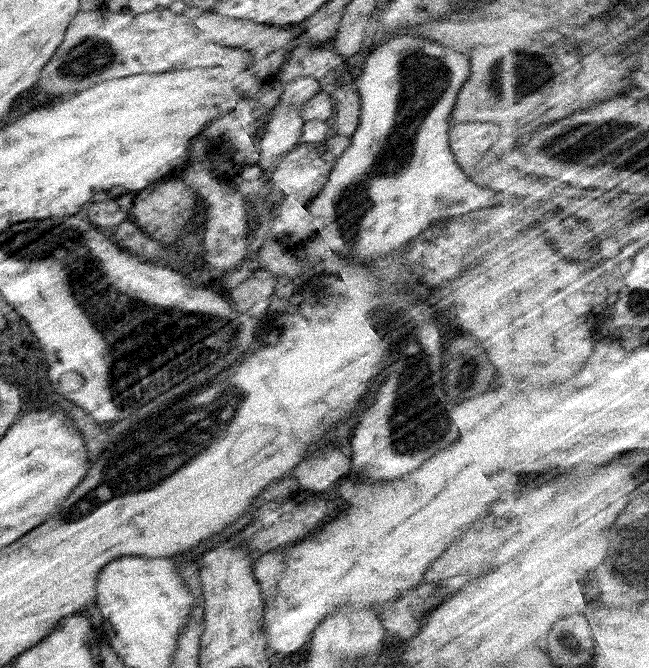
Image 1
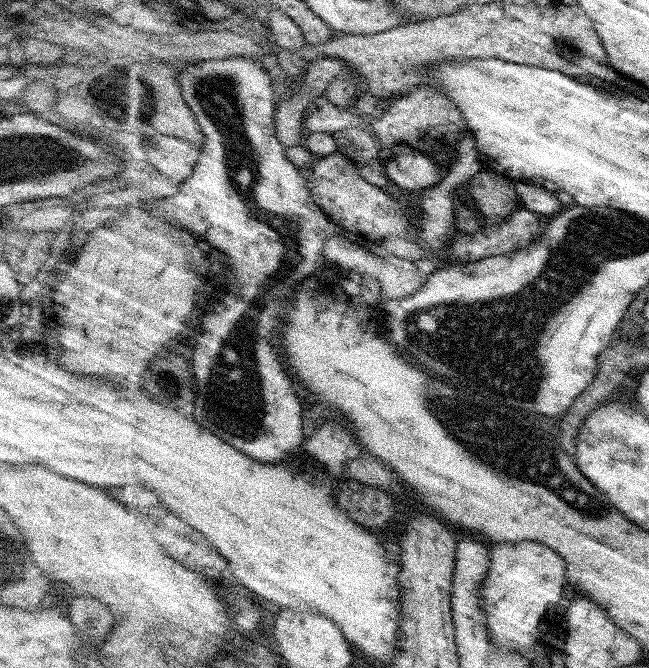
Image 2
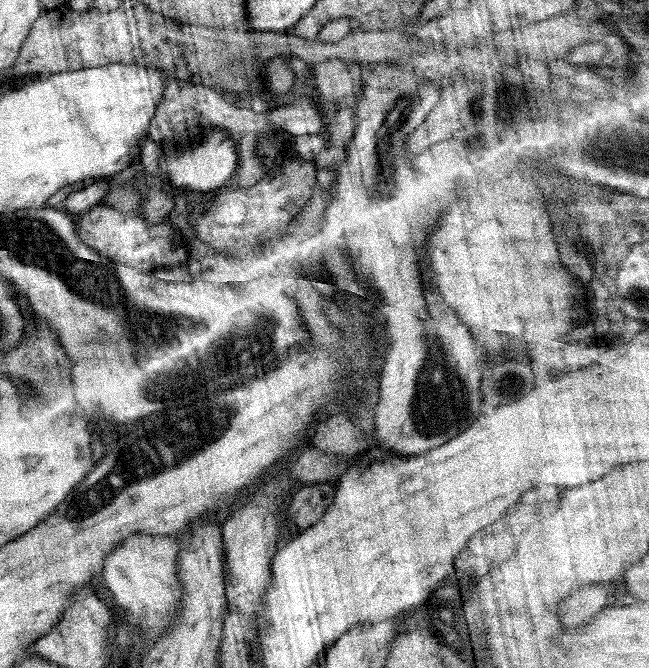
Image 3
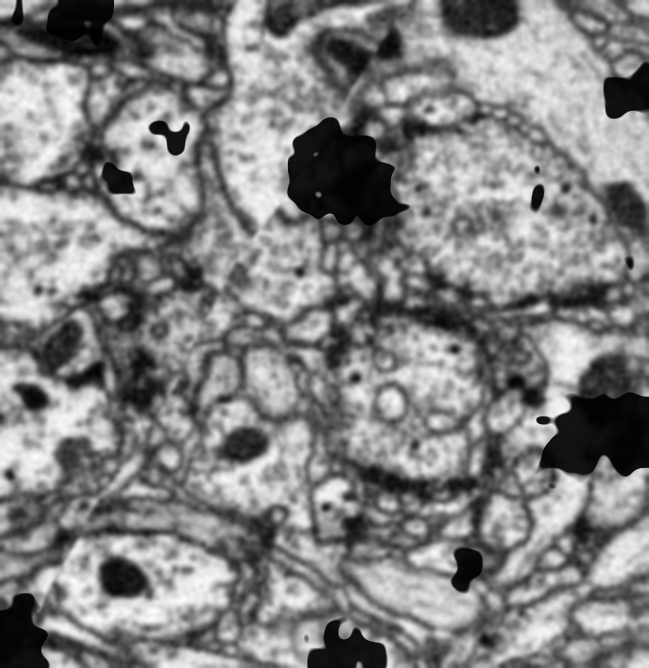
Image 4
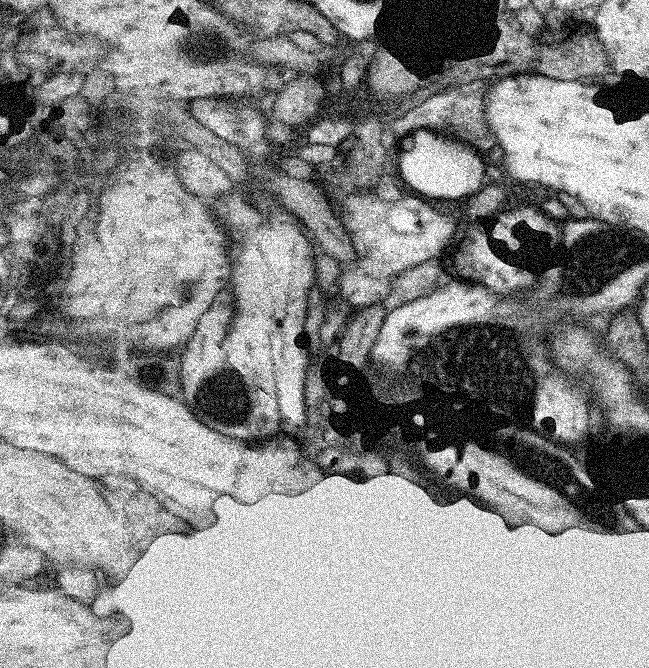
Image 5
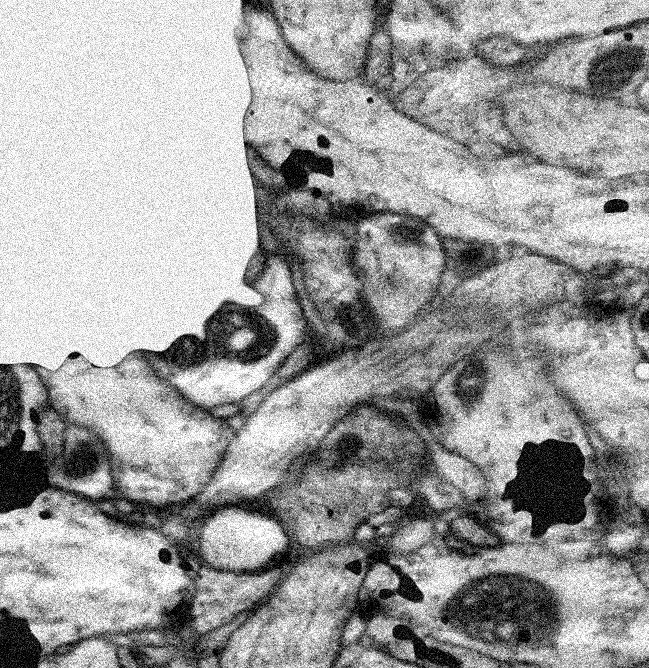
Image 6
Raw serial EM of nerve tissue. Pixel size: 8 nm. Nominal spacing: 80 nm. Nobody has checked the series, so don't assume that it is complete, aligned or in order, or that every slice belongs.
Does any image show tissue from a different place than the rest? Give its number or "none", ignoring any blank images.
4

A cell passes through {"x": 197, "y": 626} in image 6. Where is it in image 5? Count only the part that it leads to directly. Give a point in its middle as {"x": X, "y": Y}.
{"x": 458, "y": 112}

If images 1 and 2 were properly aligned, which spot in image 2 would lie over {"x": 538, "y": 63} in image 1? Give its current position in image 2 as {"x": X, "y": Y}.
{"x": 103, "y": 74}

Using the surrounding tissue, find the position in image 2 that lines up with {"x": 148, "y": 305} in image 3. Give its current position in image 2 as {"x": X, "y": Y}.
{"x": 512, "y": 297}

